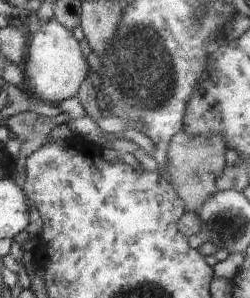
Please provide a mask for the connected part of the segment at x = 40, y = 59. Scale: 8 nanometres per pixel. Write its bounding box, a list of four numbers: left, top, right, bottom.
[24,17,88,109]

